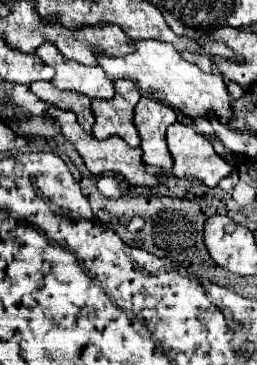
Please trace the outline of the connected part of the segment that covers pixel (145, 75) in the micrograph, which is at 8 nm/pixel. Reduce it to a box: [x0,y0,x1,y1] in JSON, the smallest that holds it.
[92,39,232,123]

